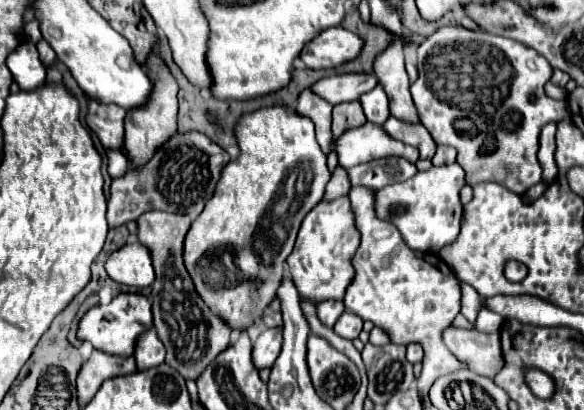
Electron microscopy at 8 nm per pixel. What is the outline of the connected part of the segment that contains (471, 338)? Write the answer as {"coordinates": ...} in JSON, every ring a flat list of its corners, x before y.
{"coordinates":[[448,326,442,332,442,340,472,372,488,378,496,376,502,360,500,336,478,332,476,328]]}

